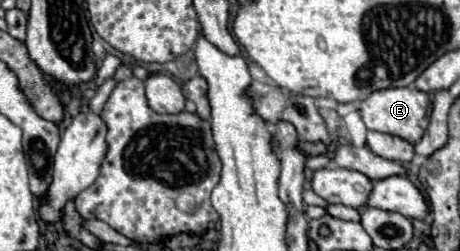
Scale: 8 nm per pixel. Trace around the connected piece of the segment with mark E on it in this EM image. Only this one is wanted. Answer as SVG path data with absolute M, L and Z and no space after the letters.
M388 88L388 90L376 90L366 100L362 100L360 116L368 130L400 136L414 144L422 138L424 126L428 124L428 108L430 108L430 94L410 88Z

